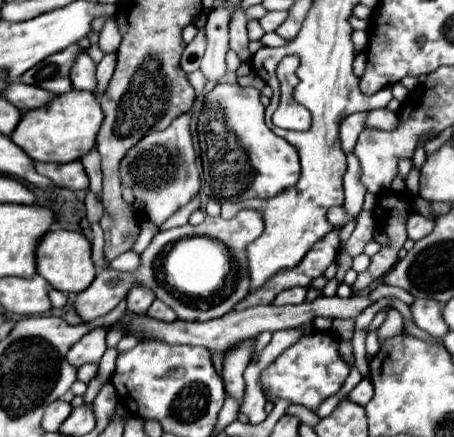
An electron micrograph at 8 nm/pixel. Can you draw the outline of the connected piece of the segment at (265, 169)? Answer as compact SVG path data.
M217 83L203 99L197 131L203 161L203 191L217 203L273 197L299 179L299 153L265 125L259 89L237 83Z

